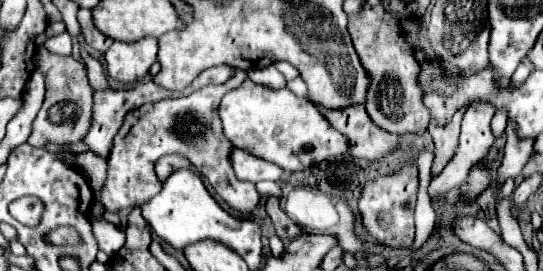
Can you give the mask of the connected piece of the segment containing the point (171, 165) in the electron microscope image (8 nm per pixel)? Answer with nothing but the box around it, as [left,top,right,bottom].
[155,155,189,181]

